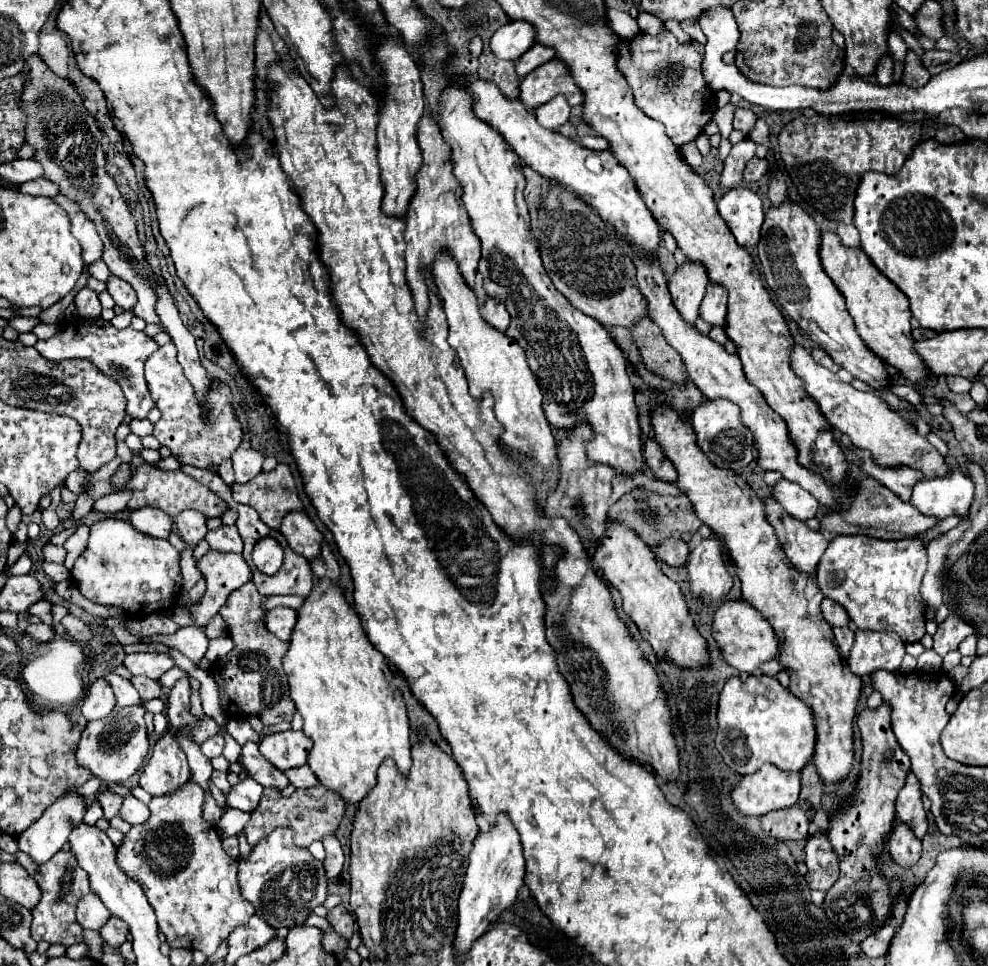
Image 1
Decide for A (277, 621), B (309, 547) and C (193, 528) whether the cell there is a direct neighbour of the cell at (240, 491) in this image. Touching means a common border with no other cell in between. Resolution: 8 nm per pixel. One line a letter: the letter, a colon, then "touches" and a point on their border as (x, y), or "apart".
A: apart
B: touches (286, 515)
C: apart

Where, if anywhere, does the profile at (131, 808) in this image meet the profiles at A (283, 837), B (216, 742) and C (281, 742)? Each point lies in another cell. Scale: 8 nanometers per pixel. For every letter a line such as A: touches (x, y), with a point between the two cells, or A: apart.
A: apart
B: apart
C: apart

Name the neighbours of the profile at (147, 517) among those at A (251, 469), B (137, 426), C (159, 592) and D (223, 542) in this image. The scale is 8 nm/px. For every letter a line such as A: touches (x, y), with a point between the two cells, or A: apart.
A: apart
B: apart
C: touches (144, 533)
D: apart

